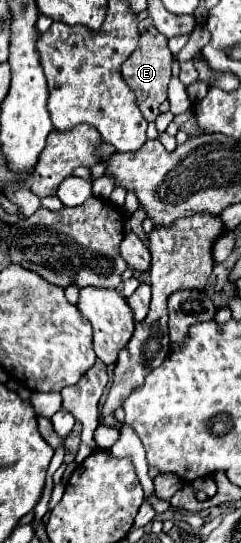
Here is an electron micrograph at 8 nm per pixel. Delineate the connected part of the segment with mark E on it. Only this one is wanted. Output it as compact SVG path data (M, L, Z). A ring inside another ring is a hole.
M149 18L139 22L139 44L135 52L129 56L129 60L121 66L123 82L135 92L139 110L147 118L147 122L153 122L159 114L161 102L167 100L167 84L171 78L171 52L167 48L167 38L153 26Z

